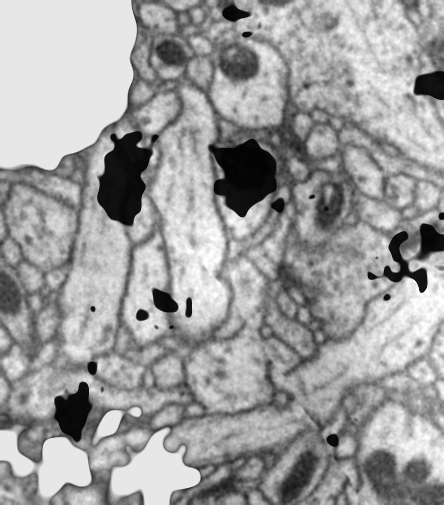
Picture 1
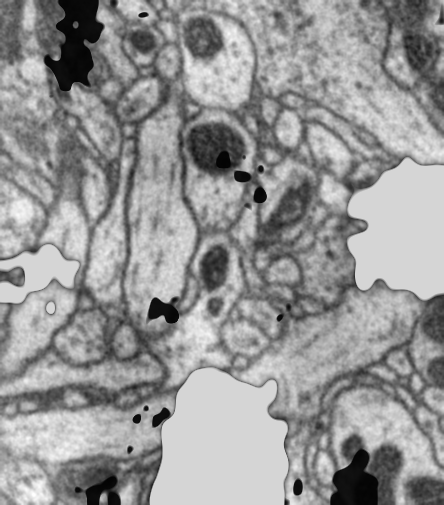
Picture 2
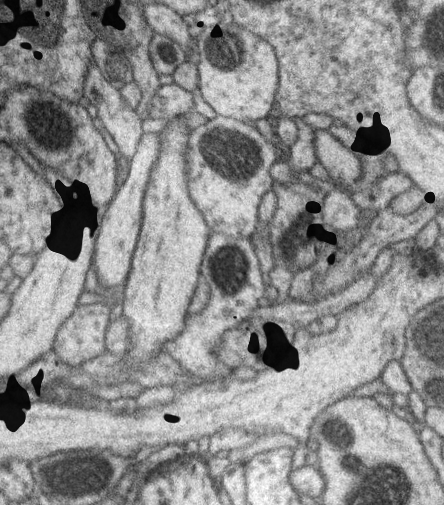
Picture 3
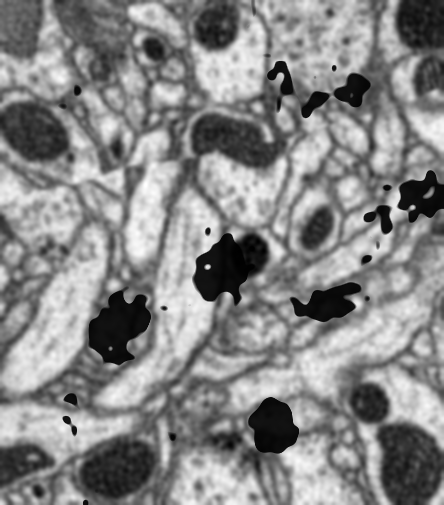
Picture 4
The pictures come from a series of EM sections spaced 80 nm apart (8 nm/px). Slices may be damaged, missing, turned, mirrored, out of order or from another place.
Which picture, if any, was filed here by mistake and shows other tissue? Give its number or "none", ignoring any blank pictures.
none

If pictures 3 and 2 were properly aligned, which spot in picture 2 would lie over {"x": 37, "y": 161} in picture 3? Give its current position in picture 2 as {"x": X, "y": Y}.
{"x": 21, "y": 180}

